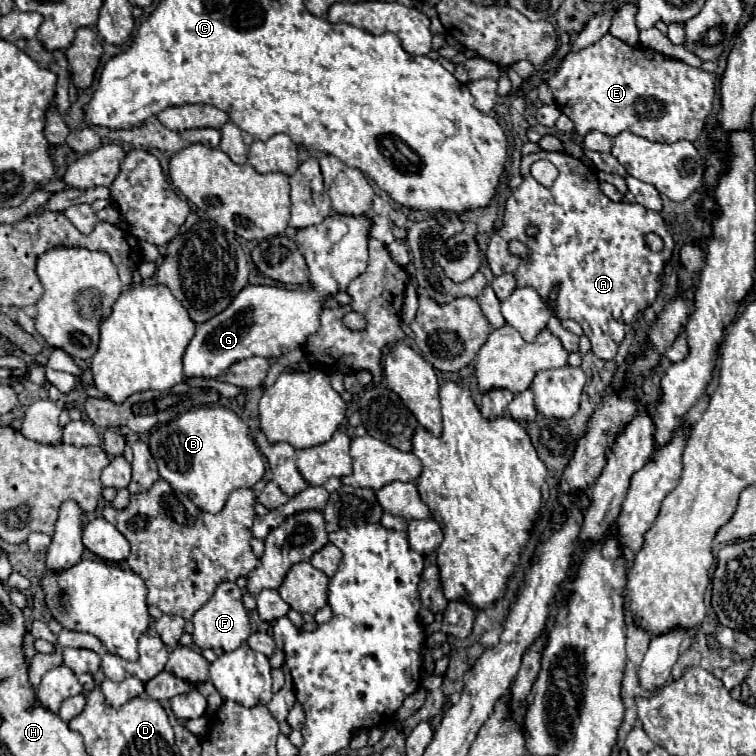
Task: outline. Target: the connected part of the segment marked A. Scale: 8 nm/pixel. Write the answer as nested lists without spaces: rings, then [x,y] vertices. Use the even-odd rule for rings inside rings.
[[[540,151],[540,153],[532,153],[526,155],[522,159],[520,165],[520,173],[524,175],[522,185],[512,193],[512,197],[506,203],[506,213],[504,213],[504,225],[502,229],[496,231],[496,235],[490,237],[488,243],[488,251],[486,251],[486,259],[488,265],[492,269],[492,273],[496,277],[510,273],[516,279],[516,287],[532,287],[536,289],[536,293],[540,293],[542,301],[550,307],[550,299],[548,299],[548,291],[560,283],[560,291],[558,297],[554,301],[554,313],[558,319],[574,319],[582,325],[584,335],[590,339],[592,343],[592,353],[600,359],[614,359],[618,345],[610,339],[608,333],[608,321],[616,319],[616,321],[636,321],[638,313],[642,313],[650,303],[654,303],[660,287],[662,287],[662,273],[666,263],[672,259],[672,251],[674,251],[674,241],[672,235],[666,229],[664,219],[660,217],[660,213],[654,213],[638,203],[614,203],[610,201],[602,191],[600,191],[600,183],[598,177],[592,169],[588,169],[580,159],[562,153],[562,151]],[[538,159],[548,159],[558,167],[558,177],[552,183],[552,187],[542,187],[532,175],[530,175],[530,165],[532,161]],[[526,225],[536,225],[540,229],[536,239],[530,239],[526,235]],[[648,233],[656,233],[658,237],[662,237],[664,241],[664,249],[660,253],[652,253],[646,245],[646,235]],[[510,241],[522,241],[528,247],[528,259],[522,259],[518,255],[512,255],[508,251],[508,243]]]

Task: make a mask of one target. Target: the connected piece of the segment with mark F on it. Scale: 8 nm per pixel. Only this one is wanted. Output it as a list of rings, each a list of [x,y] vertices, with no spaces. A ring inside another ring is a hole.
[[[220,583],[212,599],[202,609],[196,611],[192,623],[194,623],[192,639],[200,649],[222,649],[228,653],[238,649],[252,633],[248,611],[242,605],[242,591],[236,583]]]

